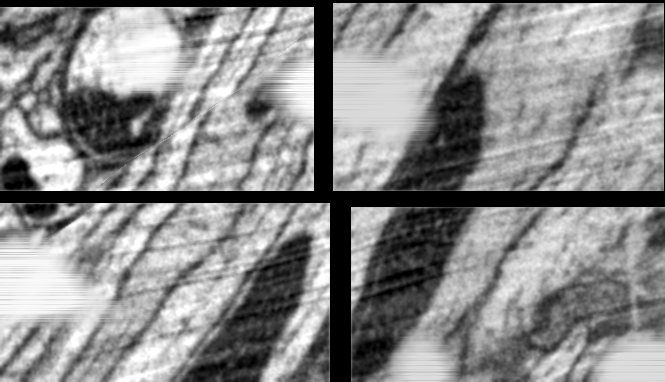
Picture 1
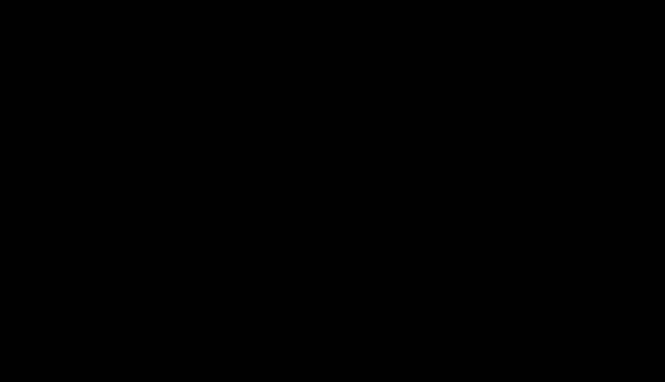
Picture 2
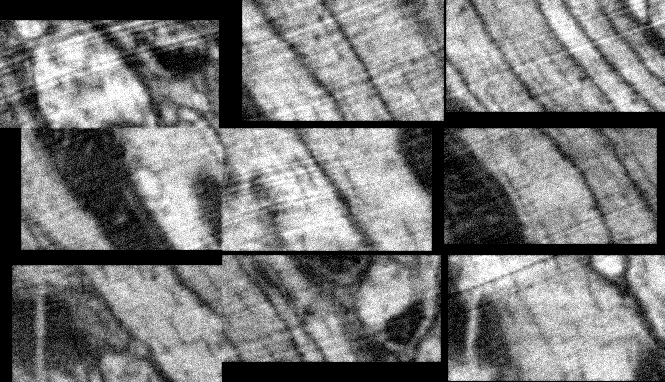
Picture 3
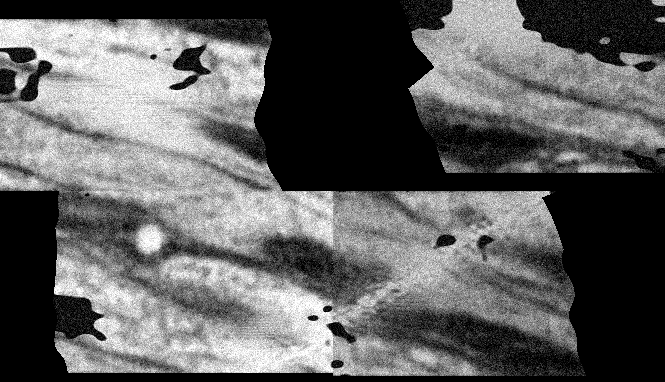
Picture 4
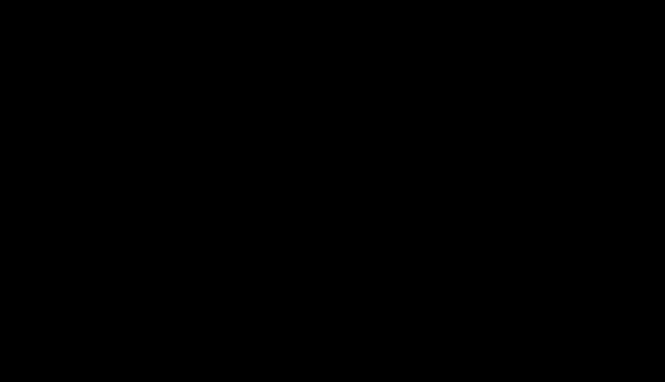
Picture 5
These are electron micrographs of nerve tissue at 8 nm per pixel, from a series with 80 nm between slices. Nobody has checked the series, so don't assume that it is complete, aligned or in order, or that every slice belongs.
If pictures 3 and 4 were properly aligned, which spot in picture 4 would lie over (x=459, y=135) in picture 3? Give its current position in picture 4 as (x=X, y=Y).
(x=289, y=282)

